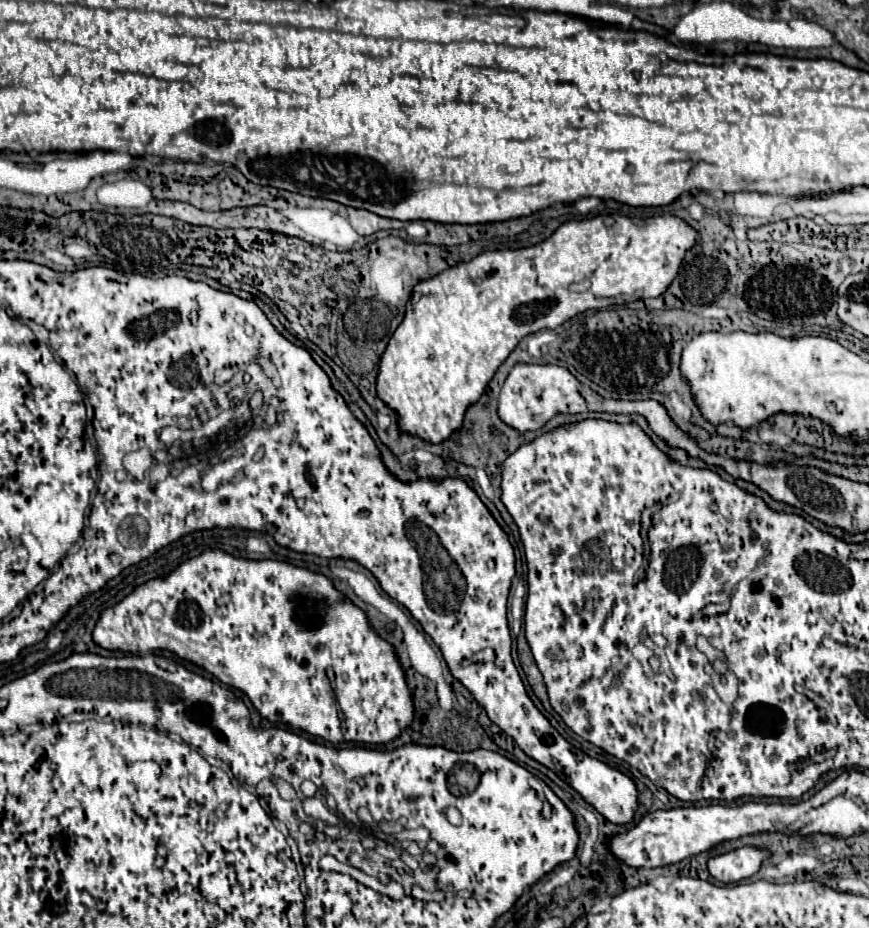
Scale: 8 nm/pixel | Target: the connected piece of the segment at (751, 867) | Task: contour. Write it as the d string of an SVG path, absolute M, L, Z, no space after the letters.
M741 846L731 852L711 856L709 858L709 872L715 880L723 884L735 884L739 880L745 880L753 876L763 860L767 860L771 852L767 848L757 848L757 846Z

